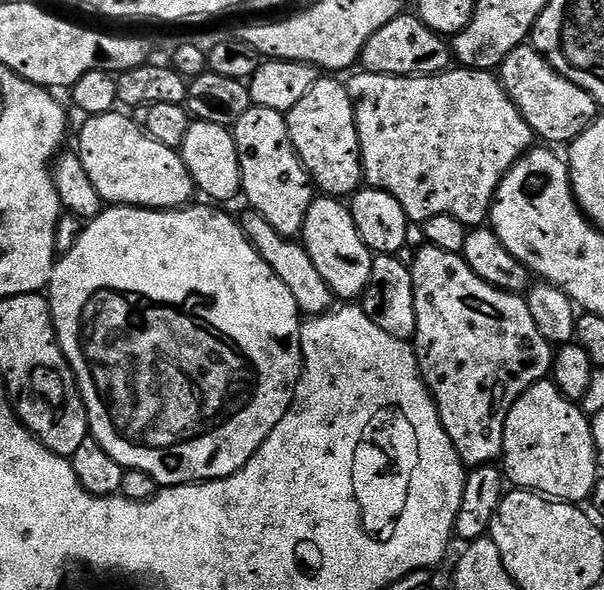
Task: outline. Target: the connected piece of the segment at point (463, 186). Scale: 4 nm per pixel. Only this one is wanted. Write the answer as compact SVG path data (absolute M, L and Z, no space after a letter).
M448 69L439 75L373 75L370 73L352 74L351 80L346 80L345 86L355 102L355 120L359 134L359 152L363 158L363 177L368 188L389 193L405 209L408 220L422 225L429 217L448 215L457 217L457 221L467 224L474 229L488 222L491 205L495 201L495 194L501 181L509 173L509 169L522 155L532 150L537 136L531 126L521 117L517 105L513 105L511 98L502 83L490 71L468 71L466 69Z

